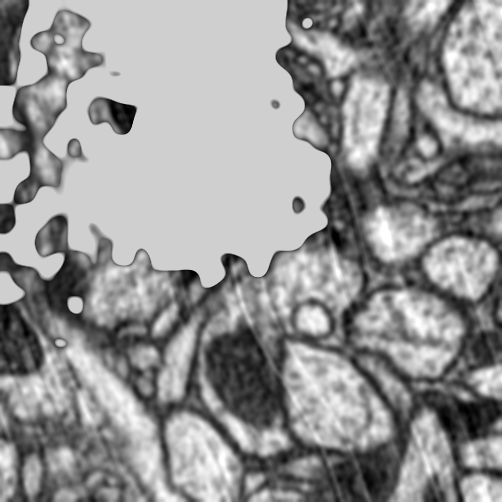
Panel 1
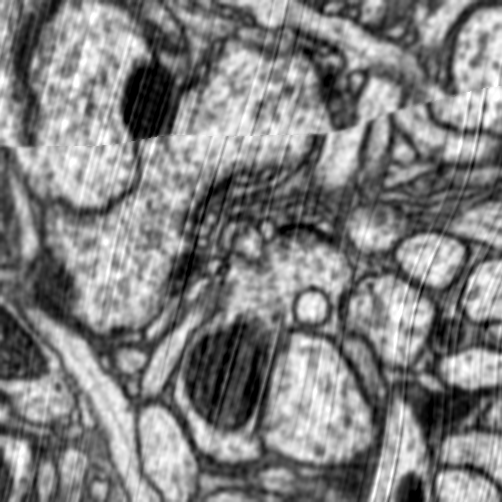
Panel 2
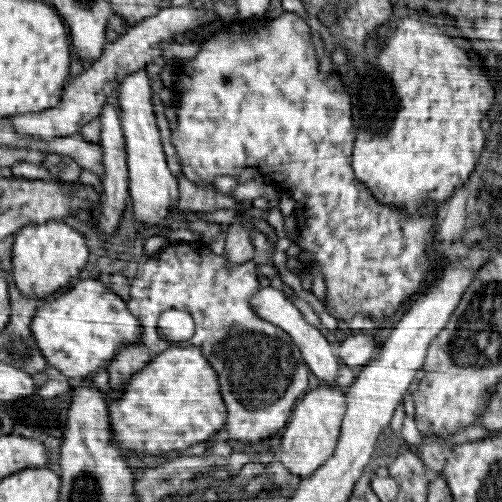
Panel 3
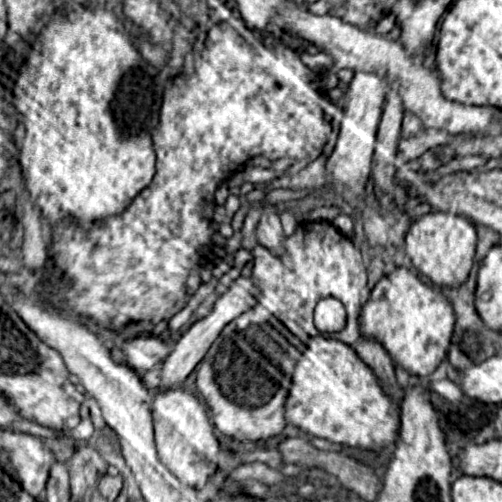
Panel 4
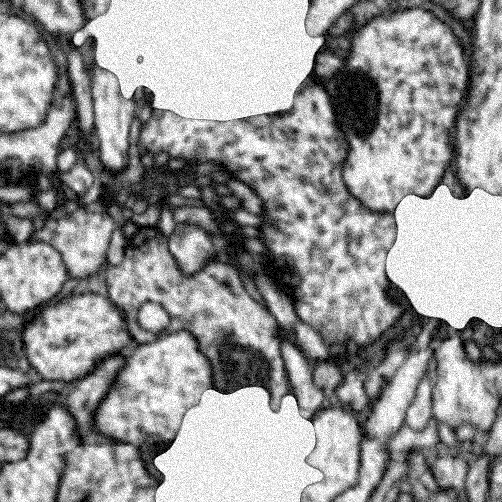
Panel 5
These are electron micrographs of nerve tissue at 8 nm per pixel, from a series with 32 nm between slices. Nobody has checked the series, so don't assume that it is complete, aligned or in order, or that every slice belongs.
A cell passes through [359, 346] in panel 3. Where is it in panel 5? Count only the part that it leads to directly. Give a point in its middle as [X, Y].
[326, 375]

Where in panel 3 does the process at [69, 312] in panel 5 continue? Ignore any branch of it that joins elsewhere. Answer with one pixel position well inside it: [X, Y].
[78, 334]

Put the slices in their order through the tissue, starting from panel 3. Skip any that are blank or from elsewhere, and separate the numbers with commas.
3, 4, 2, 1, 5

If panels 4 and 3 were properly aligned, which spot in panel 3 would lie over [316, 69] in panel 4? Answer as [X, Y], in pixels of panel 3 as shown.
[183, 62]

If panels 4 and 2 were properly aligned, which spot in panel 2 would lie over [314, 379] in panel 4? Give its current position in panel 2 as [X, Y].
[295, 390]

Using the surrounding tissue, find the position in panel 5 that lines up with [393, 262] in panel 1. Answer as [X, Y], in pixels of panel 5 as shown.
[87, 269]

